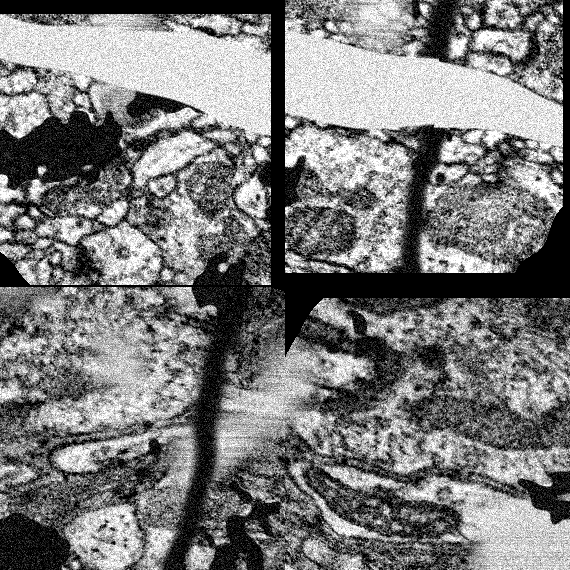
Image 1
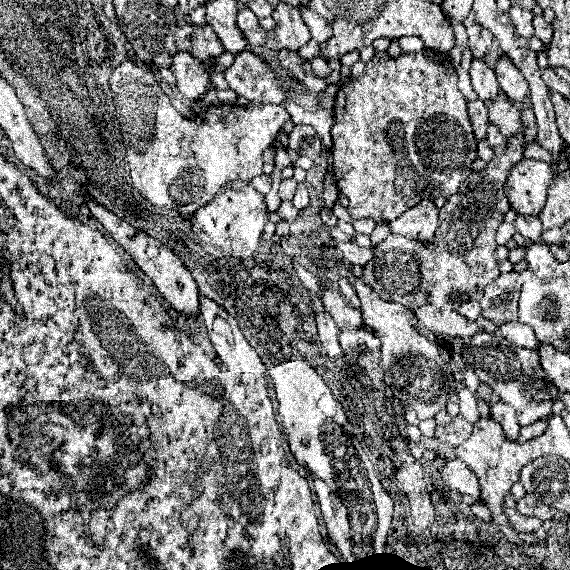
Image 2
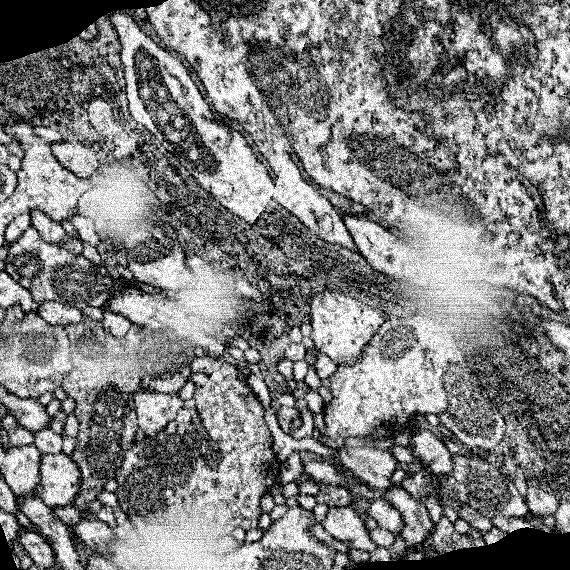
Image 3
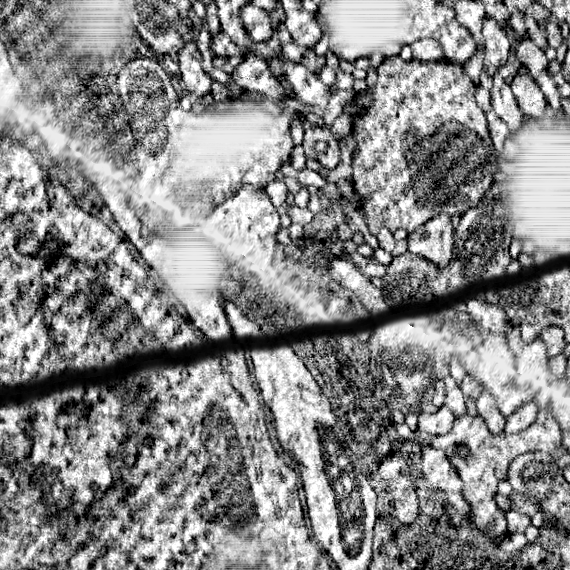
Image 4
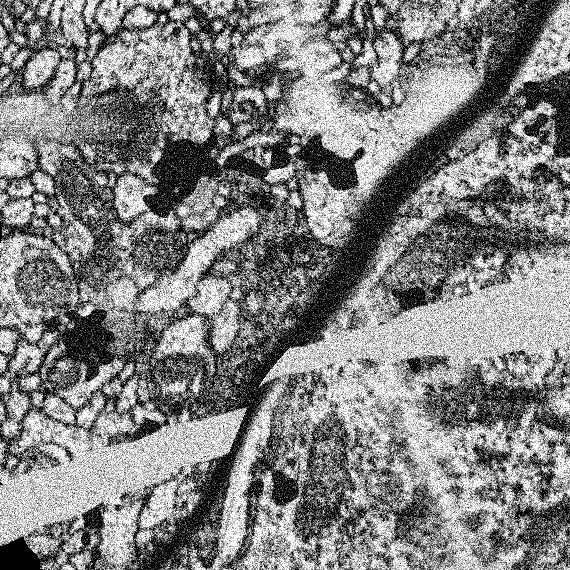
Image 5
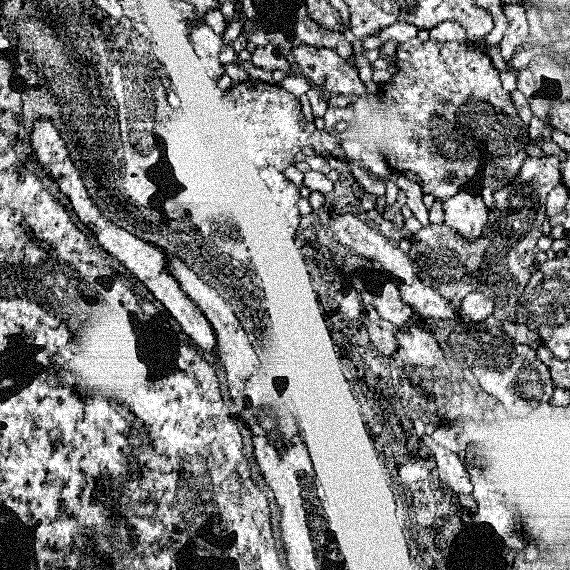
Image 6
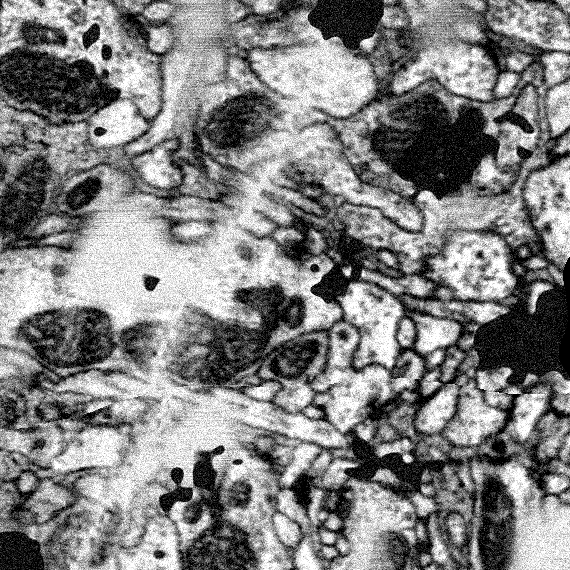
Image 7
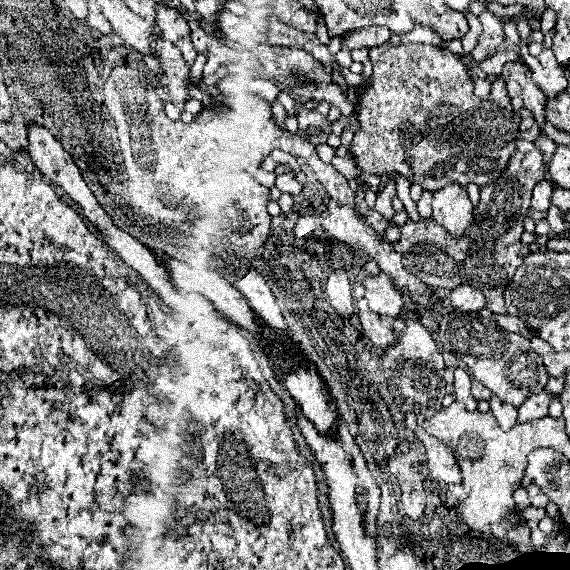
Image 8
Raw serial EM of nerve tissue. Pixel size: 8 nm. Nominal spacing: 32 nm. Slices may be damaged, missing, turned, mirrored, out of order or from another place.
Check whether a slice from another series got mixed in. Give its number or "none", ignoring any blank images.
7

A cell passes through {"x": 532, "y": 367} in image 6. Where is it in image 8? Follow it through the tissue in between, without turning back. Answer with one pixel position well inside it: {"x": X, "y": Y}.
{"x": 504, "y": 361}

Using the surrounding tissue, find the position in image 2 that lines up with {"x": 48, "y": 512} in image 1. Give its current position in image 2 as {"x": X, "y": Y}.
{"x": 238, "y": 278}

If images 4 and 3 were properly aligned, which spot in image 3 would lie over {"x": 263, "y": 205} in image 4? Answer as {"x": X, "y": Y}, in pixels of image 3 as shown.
{"x": 334, "y": 351}

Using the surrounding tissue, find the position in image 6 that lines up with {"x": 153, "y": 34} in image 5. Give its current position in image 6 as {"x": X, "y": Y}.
{"x": 434, "y": 49}

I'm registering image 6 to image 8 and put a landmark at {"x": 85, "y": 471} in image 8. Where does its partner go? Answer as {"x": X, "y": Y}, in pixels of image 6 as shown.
{"x": 51, "y": 478}

